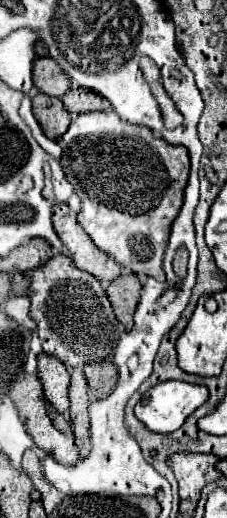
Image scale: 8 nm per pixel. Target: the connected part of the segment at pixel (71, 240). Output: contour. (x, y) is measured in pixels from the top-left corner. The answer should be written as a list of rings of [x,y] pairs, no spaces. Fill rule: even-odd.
[[[69,204],[53,206],[53,228],[61,242],[69,248],[75,266],[93,274],[103,284],[115,280],[121,274],[121,266],[93,244],[81,226],[77,226],[75,216],[77,214],[69,208]]]

